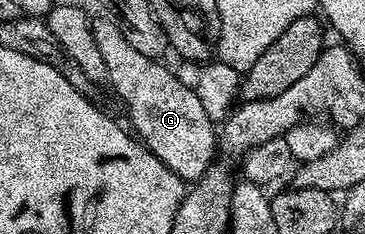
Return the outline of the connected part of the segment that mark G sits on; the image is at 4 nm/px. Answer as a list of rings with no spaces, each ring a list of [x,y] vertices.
[[[115,20],[96,21],[92,27],[92,34],[98,43],[98,51],[102,51],[102,63],[106,74],[107,84],[112,84],[112,89],[124,100],[128,108],[128,117],[136,128],[135,136],[142,142],[147,152],[153,153],[156,160],[164,164],[172,174],[181,177],[185,183],[195,183],[204,176],[218,157],[218,133],[214,122],[206,115],[206,107],[198,100],[198,95],[182,83],[175,72],[172,73],[163,64],[163,60],[155,57],[141,55],[135,47],[126,43],[126,32]]]

